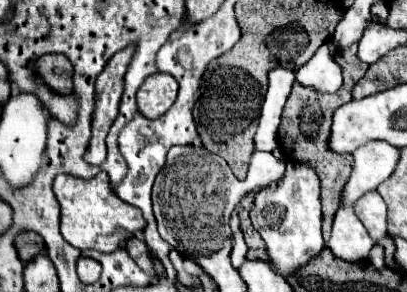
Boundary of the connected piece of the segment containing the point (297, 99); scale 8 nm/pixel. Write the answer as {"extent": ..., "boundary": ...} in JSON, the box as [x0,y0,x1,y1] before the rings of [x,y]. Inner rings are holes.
{"extent":[277,45,367,239],"boundary":[[[351,45],[349,49],[339,49],[337,51],[337,63],[341,63],[343,67],[343,79],[345,85],[339,93],[335,95],[327,95],[327,93],[317,93],[313,89],[301,87],[299,83],[293,85],[293,91],[285,103],[283,109],[283,121],[281,127],[277,131],[277,139],[279,139],[279,149],[283,153],[283,157],[287,161],[297,161],[301,165],[309,165],[311,169],[317,171],[319,179],[321,179],[321,203],[323,203],[323,239],[329,239],[331,233],[331,225],[333,225],[333,217],[341,205],[341,191],[345,187],[345,183],[349,181],[351,175],[351,163],[353,157],[351,153],[335,153],[329,147],[329,133],[331,133],[331,121],[333,121],[333,111],[351,101],[351,89],[353,85],[367,73],[367,63],[359,61],[357,57],[357,45]],[[319,107],[319,111],[317,111]]]}

